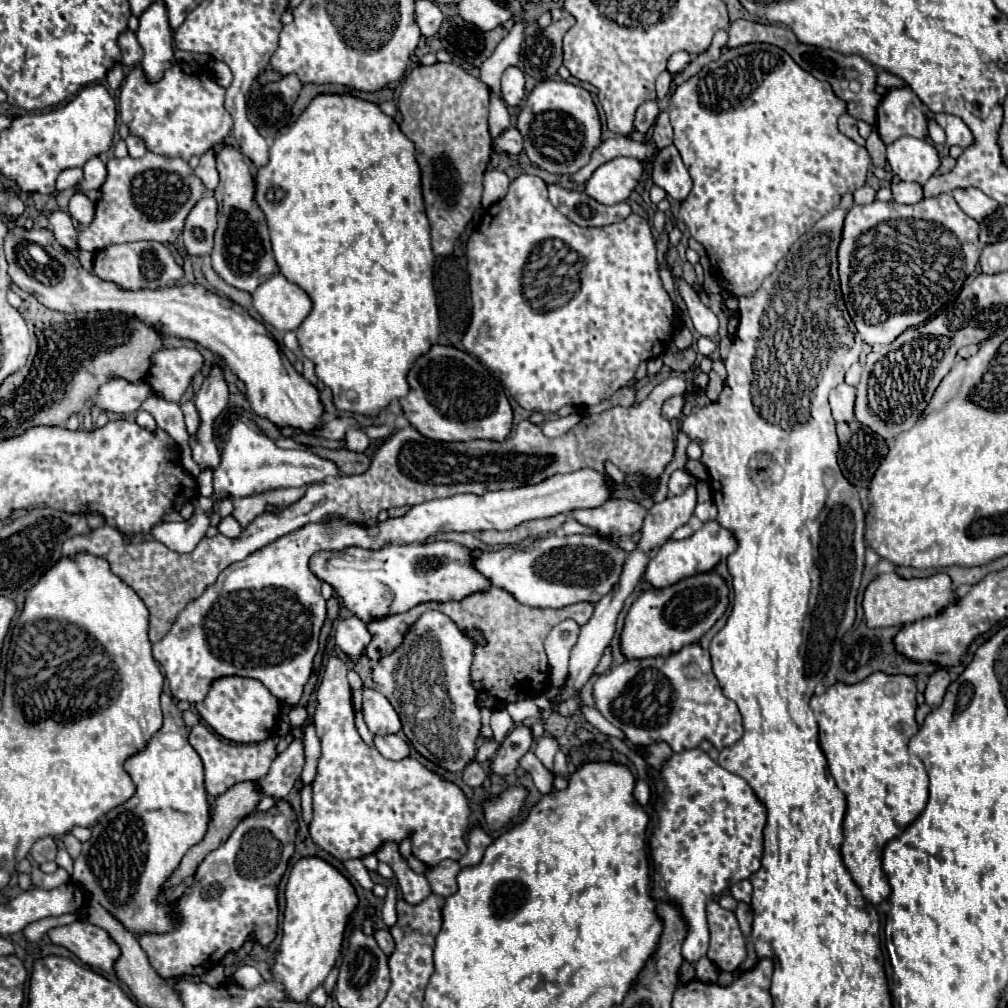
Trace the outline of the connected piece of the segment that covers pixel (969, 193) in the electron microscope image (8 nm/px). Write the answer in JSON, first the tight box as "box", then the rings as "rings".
{"box":[958,187,998,221],"rings":[[[970,187],[970,189],[958,189],[958,207],[972,219],[982,221],[998,207],[998,203],[990,199],[986,193],[982,193],[980,189]]]}

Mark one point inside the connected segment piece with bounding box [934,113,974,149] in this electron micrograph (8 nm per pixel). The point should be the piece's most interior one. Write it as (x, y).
(957, 133)

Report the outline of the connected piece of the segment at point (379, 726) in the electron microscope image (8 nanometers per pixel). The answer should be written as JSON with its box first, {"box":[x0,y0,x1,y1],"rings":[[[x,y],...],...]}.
{"box":[362,689,400,735],"rings":[[[364,689],[362,715],[364,715],[364,723],[374,735],[390,735],[400,731],[398,713],[390,705],[390,701],[374,689]]]}

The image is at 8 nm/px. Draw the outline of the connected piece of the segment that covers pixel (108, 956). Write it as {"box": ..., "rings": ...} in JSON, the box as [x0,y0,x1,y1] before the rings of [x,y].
{"box":[48,921,120,973],"rings":[[[74,921],[64,927],[54,927],[48,937],[52,943],[72,951],[84,965],[114,973],[112,965],[118,959],[120,949],[114,941],[110,941],[108,933],[102,927],[96,927],[88,921]]]}

